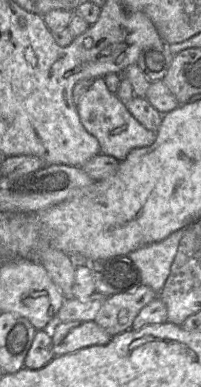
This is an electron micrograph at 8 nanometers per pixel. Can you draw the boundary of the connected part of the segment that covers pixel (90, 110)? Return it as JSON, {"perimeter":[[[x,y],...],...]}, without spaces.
{"perimeter":[[[103,77],[95,78],[78,103],[77,111],[83,127],[98,140],[100,152],[119,162],[125,160],[133,149],[151,146],[157,138],[156,132],[148,130],[140,124],[116,94],[108,90]]]}

